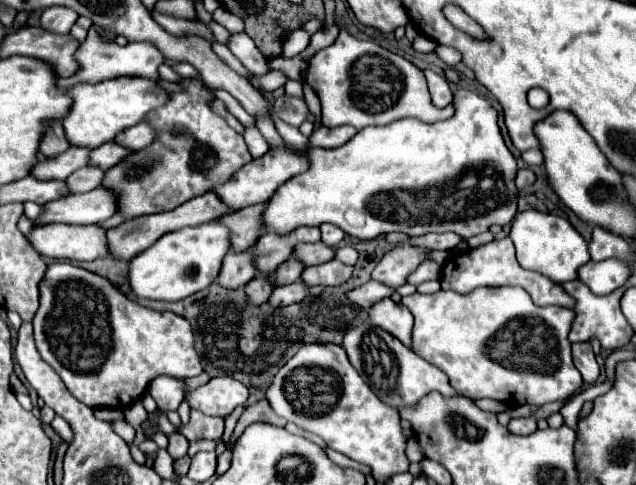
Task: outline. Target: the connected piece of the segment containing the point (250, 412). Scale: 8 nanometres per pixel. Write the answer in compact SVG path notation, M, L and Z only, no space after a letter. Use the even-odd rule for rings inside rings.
M263 398L263 400L257 400L253 404L247 404L245 406L245 412L241 414L241 418L237 420L237 426L235 426L235 432L233 432L233 438L231 442L235 442L239 438L239 434L253 422L269 422L269 424L277 424L277 426L285 426L287 420L285 418L279 418L273 408L269 406L269 402Z

